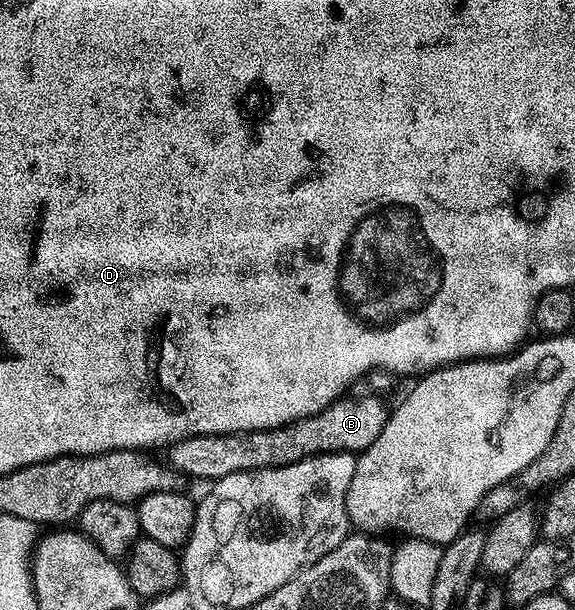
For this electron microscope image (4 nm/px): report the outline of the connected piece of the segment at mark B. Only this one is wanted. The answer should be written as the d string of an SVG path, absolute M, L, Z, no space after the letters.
M340 397L335 402L329 404L323 411L319 411L315 415L310 415L304 419L299 419L296 423L290 423L284 427L274 427L268 431L244 431L238 435L198 435L197 437L189 437L183 439L180 443L173 443L170 447L166 448L165 455L167 455L166 462L169 464L172 471L178 471L180 476L191 479L208 479L214 481L216 479L224 479L233 473L241 473L242 471L260 471L261 469L269 469L270 467L284 467L285 465L293 465L297 461L307 459L310 455L330 455L336 451L346 451L348 453L362 453L367 447L373 445L373 441L377 440L378 434L381 433L382 427L386 425L387 416L389 414L389 407L382 403L382 398L371 397L375 399L347 399L348 397Z

